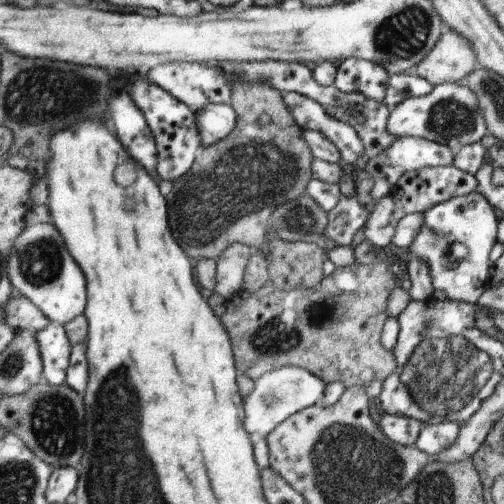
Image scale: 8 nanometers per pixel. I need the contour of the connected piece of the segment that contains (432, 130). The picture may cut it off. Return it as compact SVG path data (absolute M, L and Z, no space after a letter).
M443 83L432 87L429 94L402 100L387 117L385 130L395 138L423 137L447 145L454 154L461 146L477 142L485 134L485 120L479 108L478 96L461 83Z

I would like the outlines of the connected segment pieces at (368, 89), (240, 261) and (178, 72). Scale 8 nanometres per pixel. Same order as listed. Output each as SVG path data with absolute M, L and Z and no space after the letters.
M346 58L336 64L333 86L345 94L357 92L369 100L382 104L387 72L373 62Z
M230 244L216 258L215 288L213 292L228 299L241 290L241 280L252 249L245 244Z
M201 62L198 64L162 63L155 68L146 70L141 74L141 78L151 84L157 84L165 92L169 92L173 98L186 104L194 113L199 112L203 104L230 104L230 86L214 64L201 66Z

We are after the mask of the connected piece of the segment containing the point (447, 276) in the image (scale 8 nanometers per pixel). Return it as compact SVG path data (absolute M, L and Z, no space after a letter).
M478 192L456 196L424 210L423 224L409 244L410 258L419 258L429 268L432 288L443 290L447 299L477 304L487 280L487 254L495 242L493 205Z

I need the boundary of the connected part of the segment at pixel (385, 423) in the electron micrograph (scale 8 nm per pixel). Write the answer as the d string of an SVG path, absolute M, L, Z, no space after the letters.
M384 413L379 422L379 428L382 428L383 434L395 444L404 447L413 447L421 434L422 427L425 426L422 421L411 417L393 416Z

